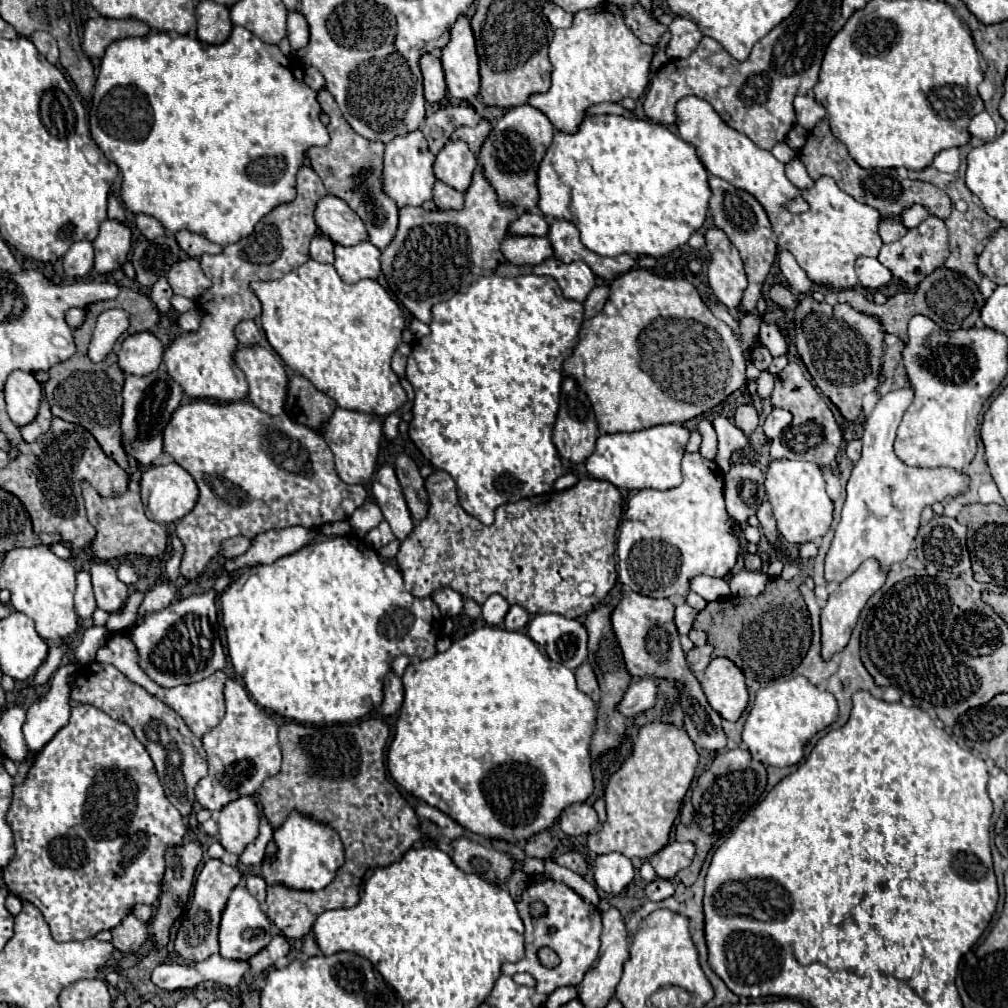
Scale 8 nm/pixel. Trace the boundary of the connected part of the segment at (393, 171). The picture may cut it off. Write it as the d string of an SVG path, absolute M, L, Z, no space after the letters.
M413 130L405 136L393 138L385 146L385 168L383 168L383 182L387 194L397 202L399 208L403 206L421 206L423 202L431 200L435 174L433 174L433 160L435 156L427 148L427 140L421 130Z

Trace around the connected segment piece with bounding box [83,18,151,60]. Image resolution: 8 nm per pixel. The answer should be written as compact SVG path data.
M97 18L89 20L83 30L83 52L91 60L101 60L107 46L129 36L147 36L151 28L139 20L115 20L115 18Z

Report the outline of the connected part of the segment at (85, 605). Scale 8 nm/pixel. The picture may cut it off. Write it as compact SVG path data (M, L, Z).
M77 572L77 592L75 592L75 612L79 618L87 620L93 616L97 604L93 598L93 588L91 588L91 578L89 572Z

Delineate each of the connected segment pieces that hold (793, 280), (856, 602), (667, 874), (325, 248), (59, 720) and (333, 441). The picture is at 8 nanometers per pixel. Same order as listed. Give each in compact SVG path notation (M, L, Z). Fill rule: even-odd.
M779 250L779 264L781 264L783 276L787 278L789 286L797 294L809 294L811 292L815 282L805 274L805 270L801 270L801 266L795 262L795 258L787 250Z
M869 558L857 568L855 574L851 574L847 580L843 580L839 584L837 590L831 592L831 596L827 600L827 606L821 612L821 630L823 630L823 636L821 636L823 650L821 650L821 654L823 654L823 660L829 660L833 654L841 652L847 646L849 634L853 632L861 610L865 608L867 600L885 584L885 580L887 580L887 570L883 570L881 564L875 558Z
M671 842L663 850L659 850L649 862L655 868L659 878L673 880L675 874L683 868L687 868L693 860L695 846L691 842Z
M315 236L311 242L311 258L333 264L333 242L327 236Z
M73 664L61 666L61 674L51 676L49 694L29 706L23 734L31 756L37 756L41 746L45 746L45 742L65 726L65 722L69 722L69 680L73 672Z
M335 408L333 416L323 424L321 434L335 456L335 466L337 466L339 478L347 484L363 484L363 486L369 484L371 476L375 472L377 454L379 454L379 440L381 440L379 416Z

